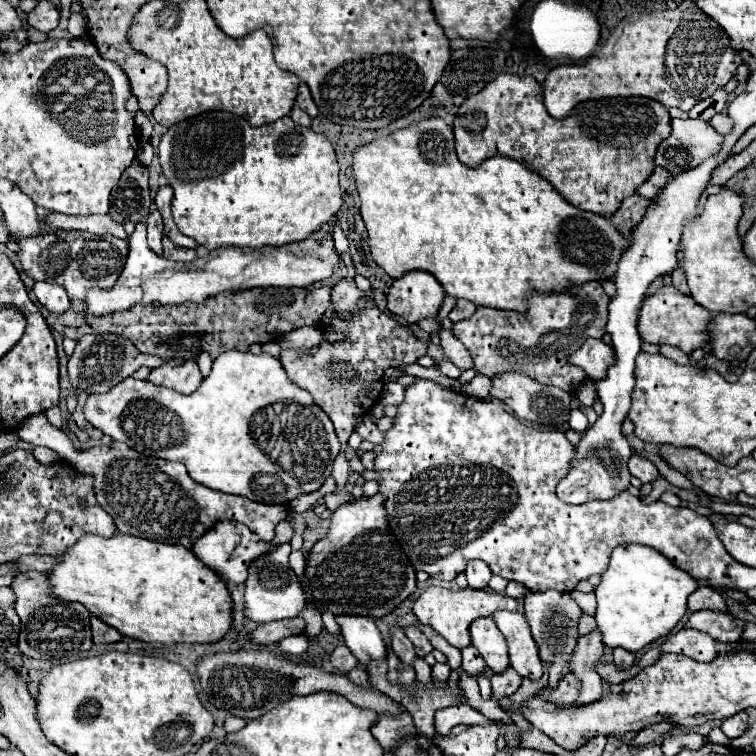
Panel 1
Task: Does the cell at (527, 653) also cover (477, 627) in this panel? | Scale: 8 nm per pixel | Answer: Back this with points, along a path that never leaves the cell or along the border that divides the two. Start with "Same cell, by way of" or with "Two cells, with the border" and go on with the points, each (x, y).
Two cells, with the border (492, 616), (499, 631), (504, 635), (508, 647), (510, 665)

